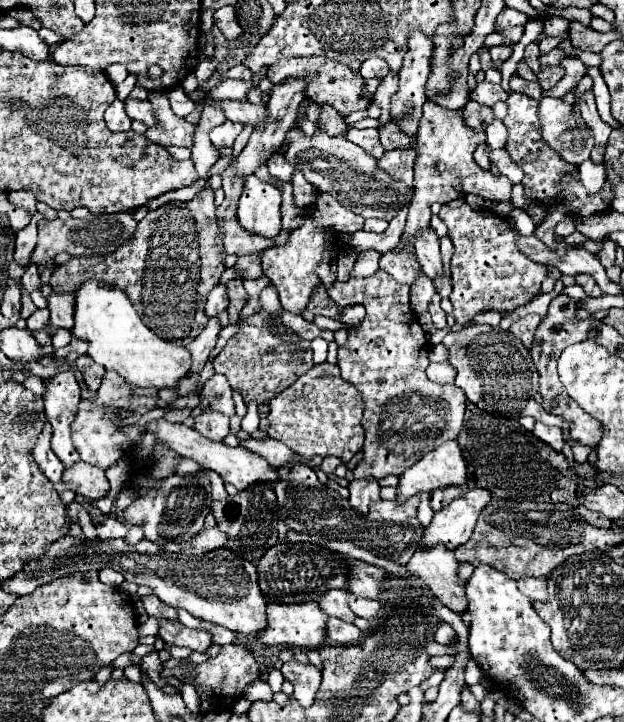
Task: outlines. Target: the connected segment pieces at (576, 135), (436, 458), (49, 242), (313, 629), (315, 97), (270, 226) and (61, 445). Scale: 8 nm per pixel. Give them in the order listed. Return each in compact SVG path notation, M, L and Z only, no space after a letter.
M544 97L538 105L538 119L542 139L566 161L572 165L582 165L590 159L594 139L590 137L586 125L574 117L570 105L562 99Z
M456 439L438 445L434 451L426 453L414 467L408 467L408 469L400 475L398 501L408 499L408 497L416 495L418 491L434 491L434 489L448 487L448 485L466 487L466 459L464 459L462 449L460 449L460 445L458 445Z
M130 211L124 213L112 213L112 215L88 215L86 219L42 219L38 221L38 245L30 257L32 263L36 265L46 265L52 263L54 255L66 251L70 255L110 255L114 253L120 245L132 241L134 231L136 231L138 221L134 219L134 215Z
M316 601L308 603L268 603L266 607L268 613L268 627L258 635L258 639L264 645L290 645L290 647L300 647L300 649L318 649L326 641L326 623L328 615L320 609Z
M284 57L280 59L280 63L272 65L268 69L268 79L272 83L284 83L288 79L302 79L306 81L306 89L304 95L310 101L316 101L318 105L330 105L334 107L342 117L360 111L360 109L368 109L376 89L380 87L382 79L364 79L360 73L352 71L346 65L340 65L332 59L326 57Z
M250 175L244 181L236 219L250 233L272 239L282 231L280 203L282 199L276 187L260 181L256 175Z
M44 355L40 359L40 365L56 365L58 367L58 373L52 375L46 383L44 383L44 413L52 425L52 449L54 453L58 455L58 459L70 467L70 463L76 463L78 461L78 453L74 451L74 445L72 445L72 439L70 439L70 423L74 421L76 417L76 411L78 411L78 403L80 403L80 383L76 381L74 373L72 373L72 363L68 359L56 359L54 355Z

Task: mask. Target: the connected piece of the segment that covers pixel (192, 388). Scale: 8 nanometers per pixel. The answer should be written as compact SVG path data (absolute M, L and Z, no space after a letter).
M199 374L192 375L192 378L188 378L188 375L187 378L182 378L177 385L176 397L184 397L195 392L197 389L198 380Z

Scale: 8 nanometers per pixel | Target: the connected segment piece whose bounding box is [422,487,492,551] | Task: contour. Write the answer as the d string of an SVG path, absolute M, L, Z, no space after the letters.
M474 487L466 489L462 497L454 499L450 505L446 505L442 511L438 511L424 531L422 545L432 547L436 543L444 543L450 551L454 551L458 545L466 543L474 531L474 525L486 505L490 505L492 493Z

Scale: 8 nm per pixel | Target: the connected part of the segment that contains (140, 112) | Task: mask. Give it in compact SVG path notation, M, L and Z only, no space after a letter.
M126 99L126 113L136 121L146 123L146 127L156 127L156 117L154 117L154 109L152 109L150 101Z

